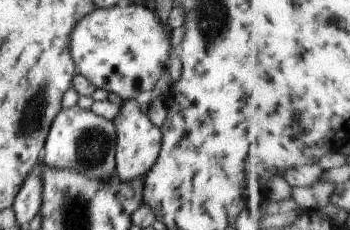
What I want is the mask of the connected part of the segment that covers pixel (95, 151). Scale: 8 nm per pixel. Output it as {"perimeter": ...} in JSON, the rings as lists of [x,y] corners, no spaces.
{"perimeter":[[[79,106],[62,108],[56,115],[44,144],[43,164],[52,169],[64,169],[73,174],[88,173],[92,181],[112,181],[115,174],[116,127],[114,121],[96,115]]]}

